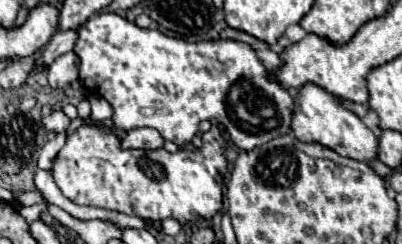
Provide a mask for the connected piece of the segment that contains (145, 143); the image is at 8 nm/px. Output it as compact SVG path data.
M148 127L126 131L120 139L120 147L124 149L158 149L162 147L162 143L164 143L162 135L156 129Z

